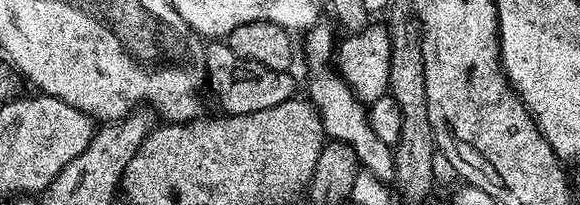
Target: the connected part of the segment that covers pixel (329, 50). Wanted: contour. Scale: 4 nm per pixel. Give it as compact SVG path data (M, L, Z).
M319 24L305 31L306 62L310 65L310 94L309 101L313 102L322 117L327 139L335 142L348 142L356 152L359 167L365 173L376 176L387 184L395 181L394 152L391 146L380 140L373 131L367 107L352 92L352 88L344 81L337 69L332 68L331 62L336 54L335 27Z

